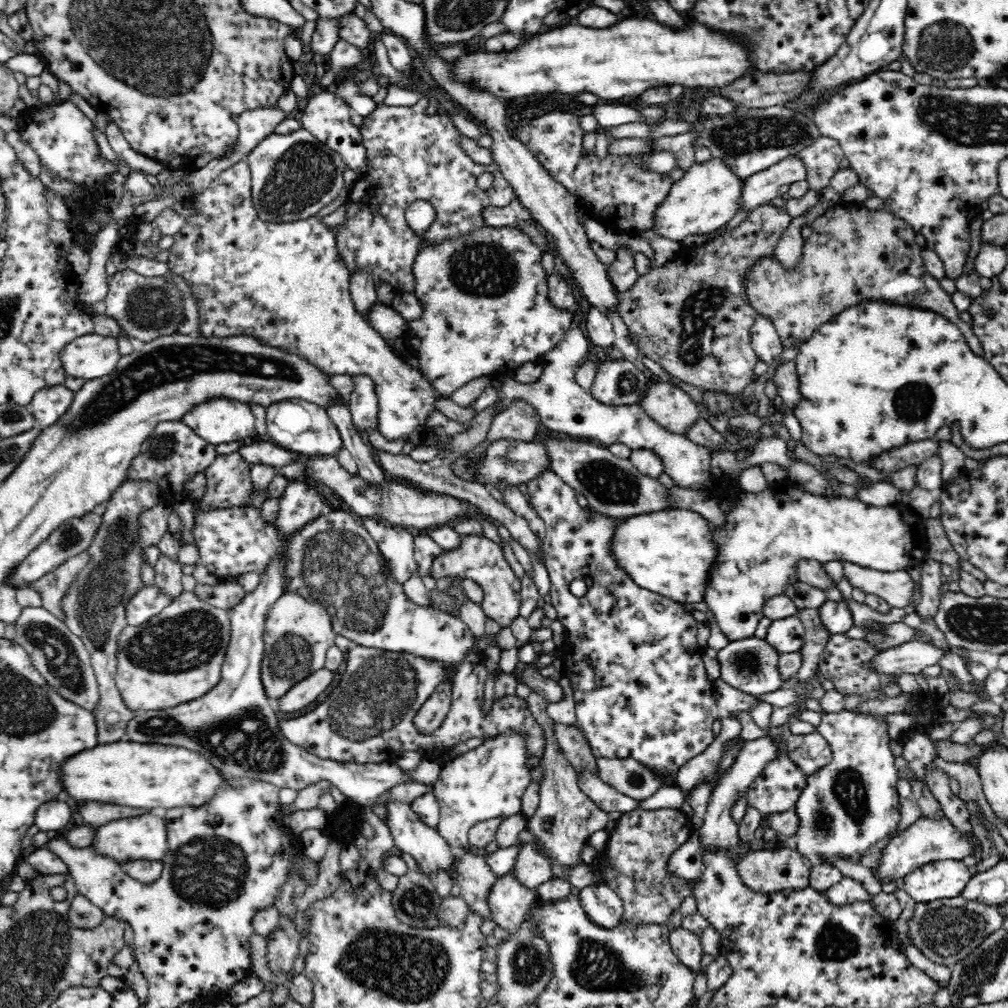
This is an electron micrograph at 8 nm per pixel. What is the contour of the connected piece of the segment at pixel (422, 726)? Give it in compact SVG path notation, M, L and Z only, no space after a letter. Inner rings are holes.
M444 679L414 715L413 723L420 734L432 734L436 728L440 728L450 710L452 700L450 696L452 696L452 681Z

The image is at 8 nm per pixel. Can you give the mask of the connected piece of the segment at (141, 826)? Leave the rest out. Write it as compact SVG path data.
M144 814L121 820L111 821L109 824L96 828L94 832L95 847L101 856L106 856L119 864L130 862L130 860L162 861L168 849L167 823L161 816Z

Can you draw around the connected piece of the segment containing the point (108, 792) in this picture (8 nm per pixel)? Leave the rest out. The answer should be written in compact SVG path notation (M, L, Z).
M118 741L116 744L100 744L88 752L80 752L78 756L70 758L62 766L62 778L64 778L64 790L78 802L84 800L98 800L108 804L124 804L126 807L153 809L170 809L181 807L194 807L198 809L207 804L218 792L222 782L228 777L216 770L210 760L206 760L202 754L176 748L174 745L165 744L140 744L132 741Z

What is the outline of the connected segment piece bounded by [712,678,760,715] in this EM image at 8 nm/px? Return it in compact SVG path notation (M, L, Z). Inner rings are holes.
M721 678L716 679L713 683L713 693L717 700L717 706L720 708L722 715L729 715L737 712L750 712L760 699L751 694L746 694L741 690L736 690Z

